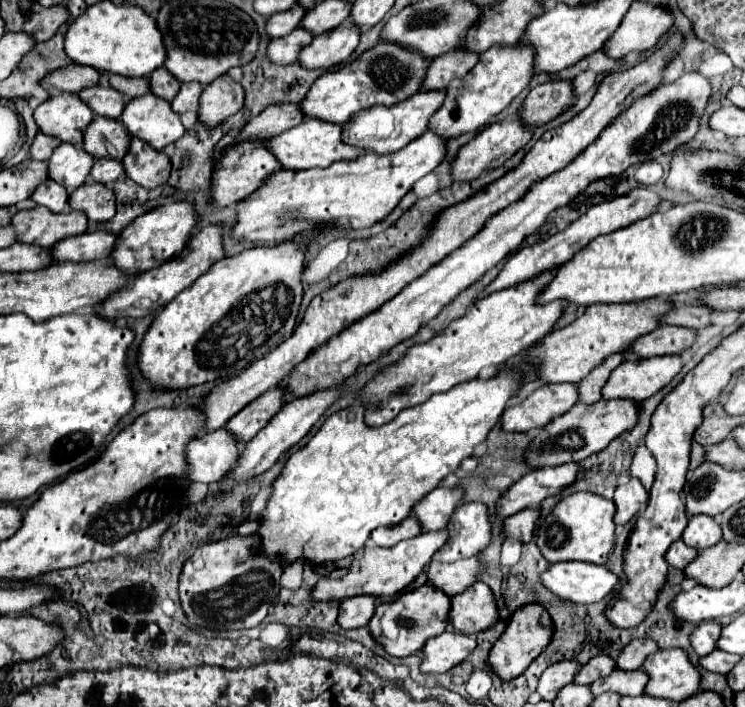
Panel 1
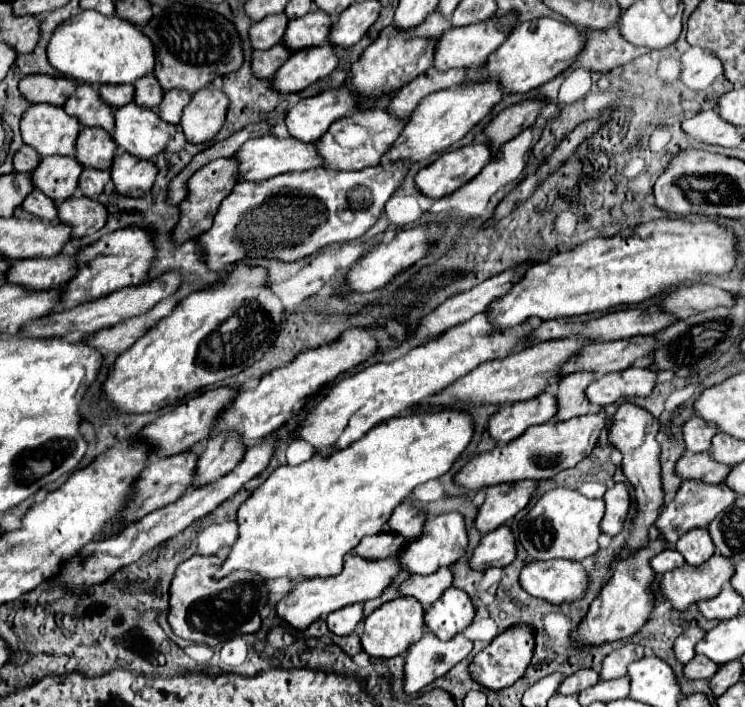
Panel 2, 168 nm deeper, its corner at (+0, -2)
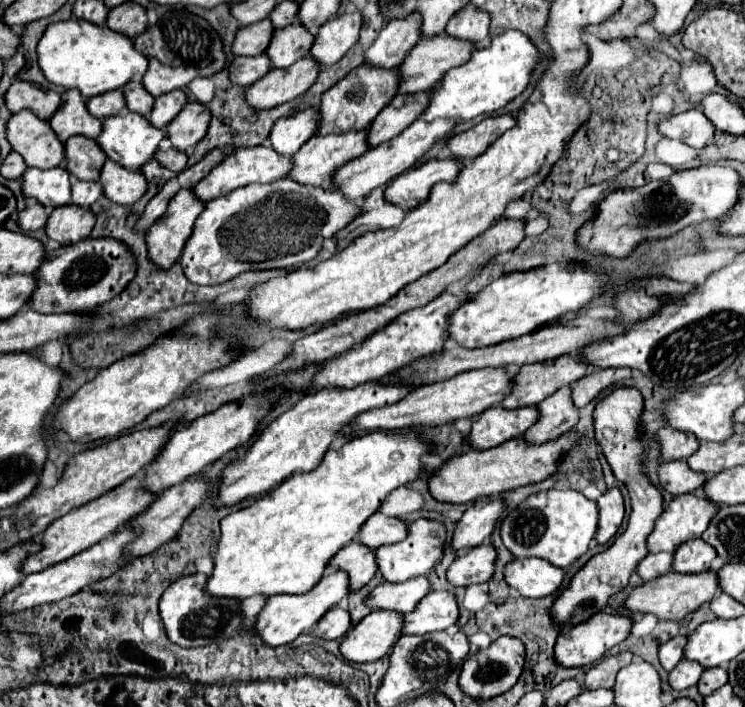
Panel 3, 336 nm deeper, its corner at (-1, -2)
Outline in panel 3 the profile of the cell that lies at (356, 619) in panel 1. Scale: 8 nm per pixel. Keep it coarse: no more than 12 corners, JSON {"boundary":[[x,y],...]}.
{"boundary":[[344,607],[328,611],[314,635],[342,639],[350,629],[350,613]]}

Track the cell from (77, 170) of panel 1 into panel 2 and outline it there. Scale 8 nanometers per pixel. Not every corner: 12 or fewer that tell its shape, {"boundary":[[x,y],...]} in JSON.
{"boundary":[[43,157],[31,183],[55,203],[77,191],[73,157]]}

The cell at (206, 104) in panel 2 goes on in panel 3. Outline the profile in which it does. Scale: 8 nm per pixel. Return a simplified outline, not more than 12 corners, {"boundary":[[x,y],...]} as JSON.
{"boundary":[[188,101],[166,135],[180,151],[202,141],[210,111]]}

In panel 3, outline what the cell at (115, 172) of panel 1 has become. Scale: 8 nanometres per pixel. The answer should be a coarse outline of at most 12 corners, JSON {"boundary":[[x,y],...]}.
{"boundary":[[72,179],[72,203],[88,209],[104,195],[98,181]]}

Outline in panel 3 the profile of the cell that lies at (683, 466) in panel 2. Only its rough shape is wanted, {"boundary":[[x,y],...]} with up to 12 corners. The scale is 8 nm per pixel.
{"boundary":[[686,461],[662,463],[662,487],[672,495],[702,489],[708,475]]}

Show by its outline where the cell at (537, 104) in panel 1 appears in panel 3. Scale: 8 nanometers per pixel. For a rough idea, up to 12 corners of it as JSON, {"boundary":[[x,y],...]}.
{"boundary":[[512,113],[486,117],[452,137],[456,159],[482,155],[504,131],[516,125]]}

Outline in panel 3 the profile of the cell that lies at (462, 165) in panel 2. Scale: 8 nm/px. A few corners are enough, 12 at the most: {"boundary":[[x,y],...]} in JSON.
{"boundary":[[426,161],[394,179],[386,199],[404,209],[428,201],[436,183],[454,183],[464,163]]}

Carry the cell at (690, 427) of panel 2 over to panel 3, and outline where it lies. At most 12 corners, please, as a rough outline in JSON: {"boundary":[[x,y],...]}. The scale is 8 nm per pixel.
{"boundary":[[662,427],[664,461],[688,459],[700,447],[696,435]]}

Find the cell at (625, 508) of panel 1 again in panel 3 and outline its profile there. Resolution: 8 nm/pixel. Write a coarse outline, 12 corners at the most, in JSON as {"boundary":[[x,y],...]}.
{"boundary":[[608,489],[600,511],[596,541],[606,543],[620,529],[624,499]]}

